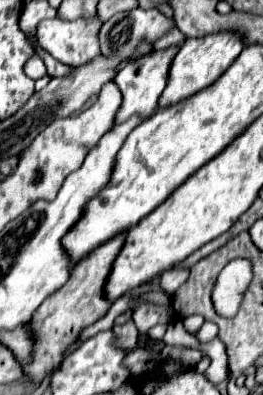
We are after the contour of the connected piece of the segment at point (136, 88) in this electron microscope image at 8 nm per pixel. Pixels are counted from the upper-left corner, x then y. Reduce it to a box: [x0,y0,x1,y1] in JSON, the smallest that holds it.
[114,46,180,124]

